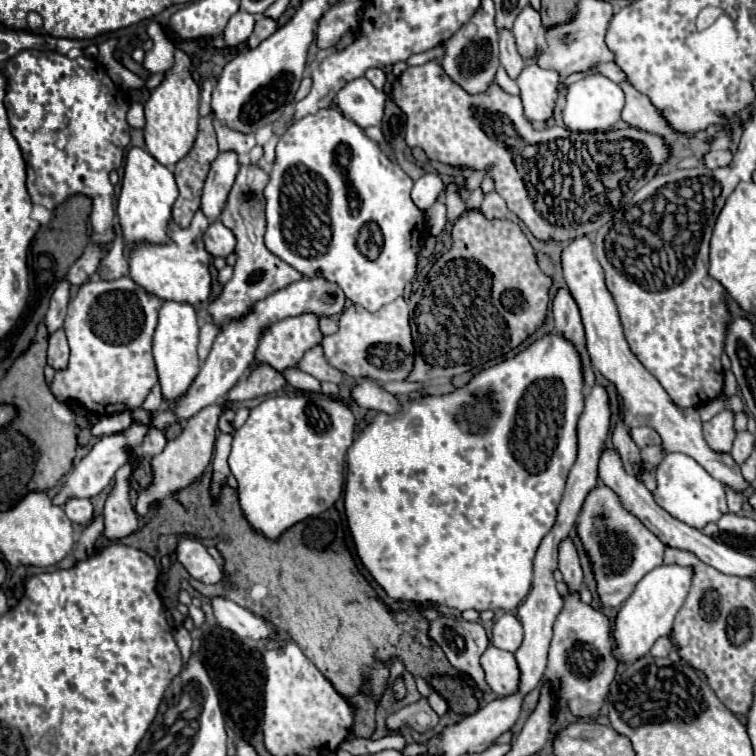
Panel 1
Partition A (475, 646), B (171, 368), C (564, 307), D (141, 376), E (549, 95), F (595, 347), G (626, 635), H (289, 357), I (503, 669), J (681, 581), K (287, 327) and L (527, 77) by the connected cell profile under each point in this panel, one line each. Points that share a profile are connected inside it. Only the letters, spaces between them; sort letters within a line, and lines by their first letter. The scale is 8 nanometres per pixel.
A
B
C
D
E L
F
G J
H K
I

